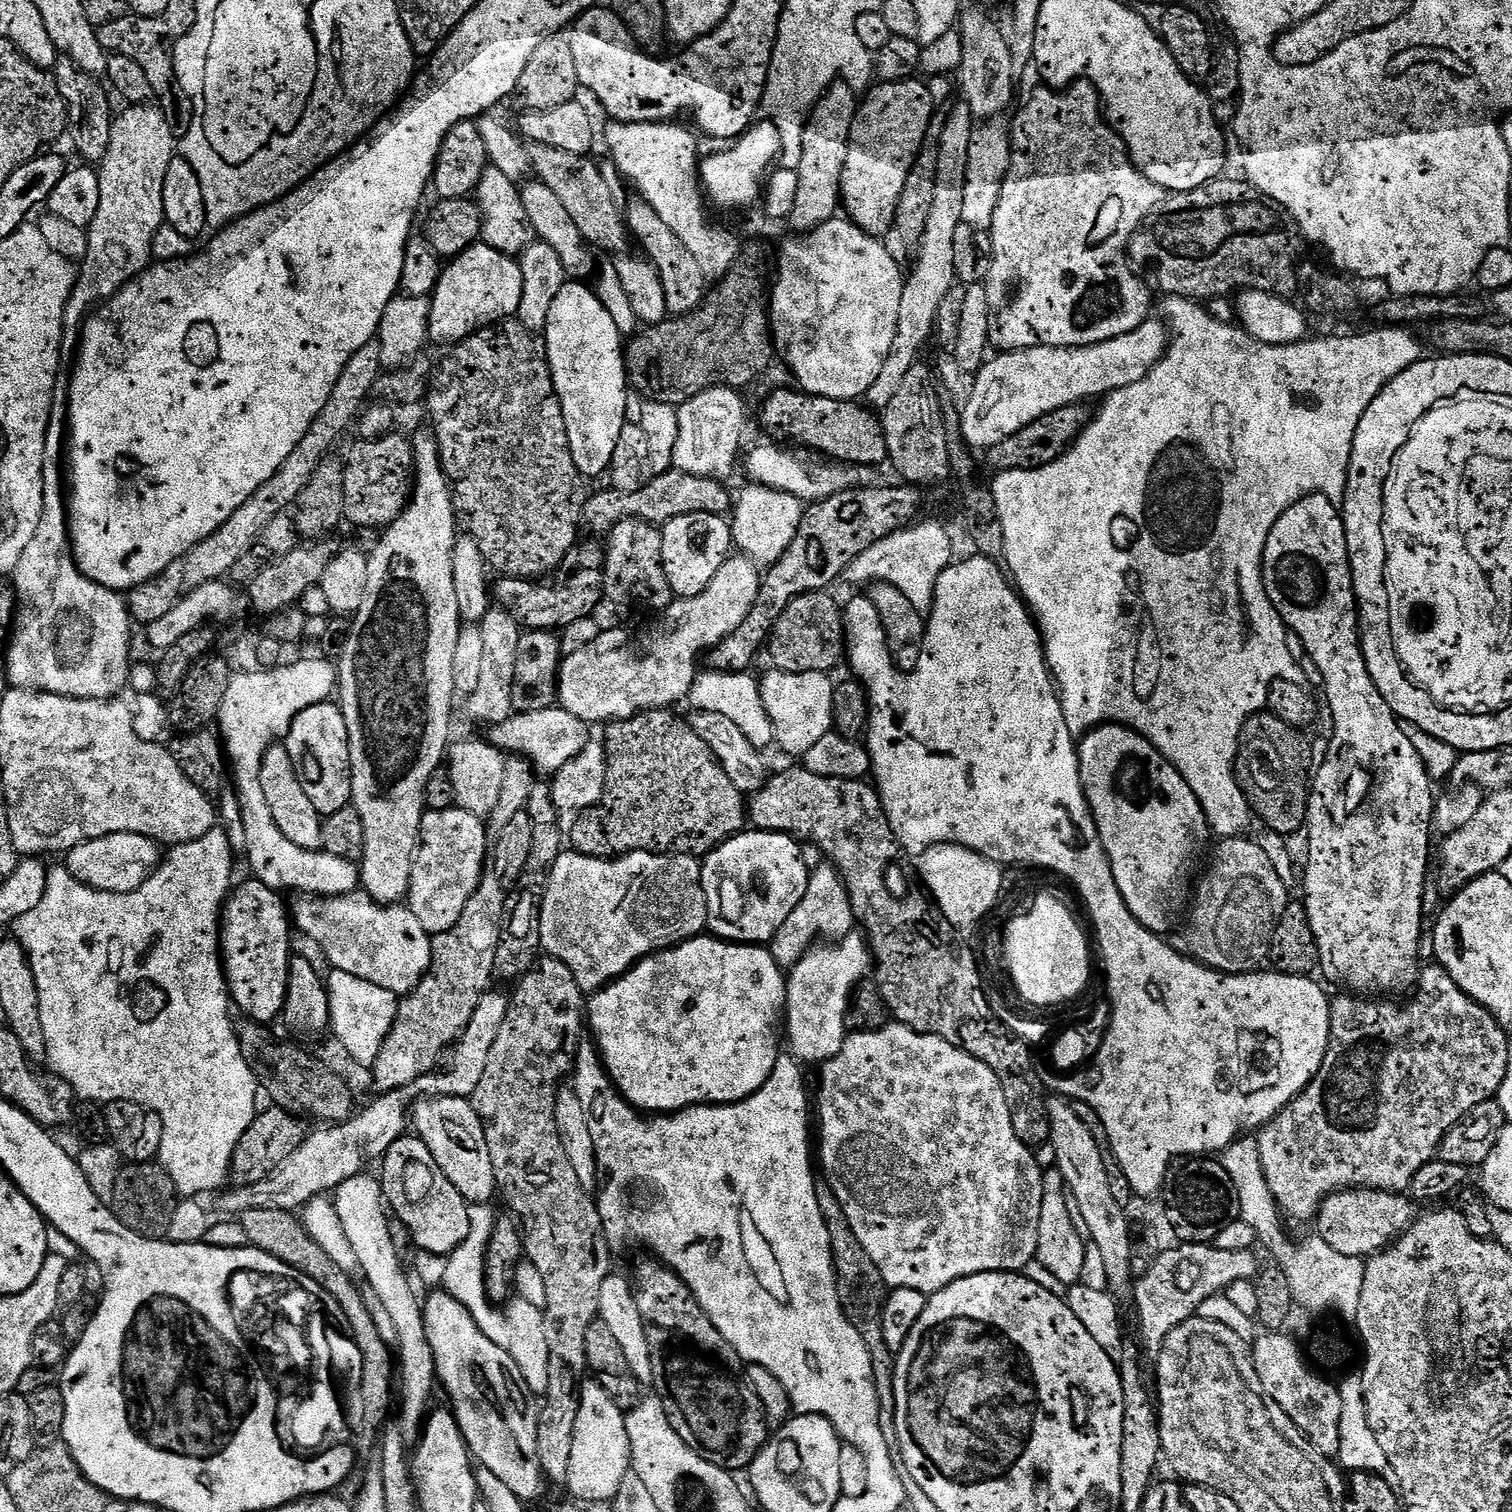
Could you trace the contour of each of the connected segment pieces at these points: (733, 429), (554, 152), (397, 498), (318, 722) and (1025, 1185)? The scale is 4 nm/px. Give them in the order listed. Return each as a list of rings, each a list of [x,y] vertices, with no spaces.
[[[711,388],[690,398],[678,408],[678,442],[674,446],[673,465],[686,474],[698,474],[702,478],[727,481],[727,476],[736,468],[736,455],[744,440],[744,400],[734,388]]]
[[[528,144],[528,157],[532,163],[532,172],[537,181],[543,182],[554,190],[558,202],[566,206],[570,218],[574,218],[574,226],[584,235],[593,249],[601,248],[611,254],[624,254],[629,251],[630,233],[622,208],[616,205],[614,189],[606,186],[606,178],[602,178],[602,170],[591,155],[569,154],[566,150],[557,150],[555,146]]]
[[[407,435],[383,436],[377,440],[360,440],[349,450],[344,466],[346,498],[344,518],[360,528],[383,529],[404,512],[412,494],[414,461],[412,442]]]
[[[325,702],[306,706],[306,710],[302,710],[302,714],[298,714],[290,726],[286,747],[302,782],[302,790],[306,790],[310,802],[314,802],[314,810],[318,810],[321,817],[338,814],[338,810],[351,805],[350,746],[346,734],[346,718],[339,703]]]
[[[889,1022],[883,1028],[875,1030],[856,1030],[851,1034],[845,1035],[842,1050],[838,1050],[838,1054],[832,1060],[823,1061],[820,1072],[820,1093],[814,1096],[814,1120],[820,1123],[820,1148],[818,1144],[818,1168],[822,1173],[823,1183],[830,1186],[830,1190],[834,1190],[834,1198],[838,1198],[838,1202],[842,1206],[842,1210],[846,1214],[846,1218],[850,1218],[850,1230],[854,1230],[858,1242],[862,1242],[862,1250],[866,1250],[866,1254],[870,1254],[870,1262],[874,1262],[874,1266],[878,1266],[878,1270],[882,1274],[885,1285],[889,1289],[909,1288],[910,1290],[918,1290],[923,1296],[929,1297],[936,1292],[941,1292],[946,1286],[950,1286],[955,1280],[961,1280],[967,1276],[973,1276],[979,1272],[1015,1272],[1023,1273],[1024,1267],[1031,1260],[1036,1259],[1036,1251],[1038,1250],[1038,1222],[1042,1218],[1042,1194],[1044,1193],[1044,1172],[1040,1168],[1038,1162],[1033,1156],[1033,1149],[1029,1145],[1024,1144],[1018,1134],[1014,1134],[1014,1122],[1012,1121],[1012,1111],[1006,1102],[1006,1094],[1002,1090],[1000,1080],[994,1074],[994,1070],[990,1070],[990,1066],[986,1066],[981,1060],[976,1060],[969,1052],[964,1052],[962,1048],[956,1048],[950,1042],[946,1042],[940,1036],[930,1036],[927,1032],[915,1032],[913,1028],[907,1028],[904,1024]]]

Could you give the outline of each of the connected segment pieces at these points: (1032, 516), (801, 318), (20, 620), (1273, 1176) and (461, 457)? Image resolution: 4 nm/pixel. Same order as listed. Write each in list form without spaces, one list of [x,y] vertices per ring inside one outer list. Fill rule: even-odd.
[[[1169,296],[1163,302],[1165,303],[1165,314],[1163,313],[1163,315],[1170,325],[1171,340],[1164,357],[1148,371],[1146,378],[1142,378],[1142,382],[1134,382],[1134,386],[1126,386],[1117,392],[1109,392],[1107,396],[1103,397],[1101,404],[1104,405],[1101,406],[1100,413],[1097,416],[1095,413],[1091,417],[1090,422],[1085,426],[1080,437],[1076,439],[1076,443],[1064,455],[1059,456],[1053,464],[1047,464],[1041,468],[1001,472],[995,477],[996,481],[990,484],[990,488],[996,498],[996,518],[1000,521],[1002,534],[1004,535],[1004,554],[1002,560],[1006,565],[1007,575],[1014,581],[1016,591],[1020,593],[1024,603],[1028,605],[1031,615],[1040,629],[1040,638],[1044,642],[1044,658],[1048,661],[1048,670],[1052,673],[1052,679],[1055,687],[1058,689],[1062,714],[1066,718],[1066,726],[1070,726],[1073,736],[1077,738],[1083,736],[1085,732],[1091,732],[1092,729],[1100,727],[1102,724],[1123,724],[1125,728],[1133,728],[1137,734],[1146,737],[1176,767],[1178,774],[1182,774],[1182,778],[1186,778],[1190,790],[1194,790],[1194,794],[1206,814],[1211,833],[1219,839],[1235,839],[1245,835],[1250,822],[1252,823],[1251,808],[1236,780],[1234,771],[1236,750],[1240,739],[1240,732],[1244,728],[1244,722],[1245,720],[1249,720],[1251,716],[1257,715],[1267,705],[1268,687],[1274,681],[1292,680],[1296,684],[1307,685],[1307,676],[1300,669],[1300,661],[1290,654],[1290,649],[1286,646],[1286,636],[1289,632],[1288,627],[1286,627],[1284,619],[1280,617],[1278,610],[1272,605],[1270,598],[1266,594],[1266,586],[1264,585],[1264,547],[1268,541],[1268,535],[1274,526],[1274,522],[1278,522],[1280,515],[1290,506],[1294,506],[1294,502],[1298,502],[1304,496],[1319,494],[1325,496],[1334,505],[1343,505],[1344,495],[1346,494],[1346,482],[1348,481],[1348,467],[1350,466],[1350,458],[1352,457],[1352,443],[1354,442],[1354,434],[1358,430],[1358,422],[1362,418],[1362,414],[1366,414],[1370,402],[1374,402],[1374,398],[1378,398],[1380,391],[1394,377],[1402,374],[1402,370],[1406,370],[1419,362],[1422,358],[1422,352],[1420,352],[1419,342],[1408,333],[1411,331],[1404,326],[1376,326],[1373,327],[1373,332],[1364,332],[1361,336],[1324,336],[1321,340],[1305,338],[1299,344],[1286,344],[1283,346],[1278,344],[1263,344],[1255,340],[1249,332],[1244,331],[1243,328],[1237,326],[1235,323],[1232,323],[1232,325],[1227,324],[1224,320],[1211,320],[1208,317],[1207,310],[1204,309],[1207,307],[1201,306],[1195,300],[1190,300],[1183,296]]]
[[[833,218],[807,234],[789,237],[780,248],[780,257],[775,257],[774,283],[770,288],[770,323],[775,347],[796,375],[799,391],[859,401],[867,397],[874,378],[882,374],[890,346],[894,346],[905,273],[901,264],[890,258],[883,239],[866,234],[847,218]]]
[[[57,379],[52,391],[42,466],[42,518],[38,518],[38,530],[34,530],[34,538],[30,538],[26,550],[22,550],[22,558],[18,558],[18,566],[10,574],[10,583],[16,593],[16,614],[10,625],[13,636],[8,644],[8,680],[12,688],[28,688],[31,692],[49,692],[75,700],[110,700],[129,687],[134,621],[125,597],[86,578],[76,567],[72,554],[66,488],[60,485],[60,456],[62,460],[66,452],[68,385],[67,379]]]
[[[1435,962],[1429,964],[1429,968],[1425,967],[1418,977],[1418,983],[1411,993],[1412,1000],[1406,1001],[1405,1004],[1387,1004],[1389,1001],[1384,998],[1373,1002],[1371,999],[1361,998],[1356,994],[1340,994],[1337,1000],[1335,997],[1331,1001],[1328,1049],[1318,1074],[1300,1091],[1295,1100],[1291,1100],[1269,1124],[1259,1129],[1255,1139],[1258,1142],[1258,1150],[1262,1158],[1262,1170],[1266,1182],[1270,1186],[1270,1194],[1274,1194],[1276,1204],[1285,1221],[1311,1221],[1320,1210],[1320,1201],[1324,1200],[1330,1192],[1338,1192],[1341,1188],[1377,1188],[1383,1192],[1397,1194],[1411,1189],[1414,1174],[1418,1174],[1418,1170],[1422,1170],[1422,1166],[1437,1159],[1436,1151],[1444,1135],[1465,1114],[1474,1110],[1474,1106],[1493,1099],[1497,1090],[1502,1086],[1502,1078],[1506,1076],[1506,1066],[1510,1062],[1510,1056],[1508,1056],[1509,1036],[1481,1004],[1475,1004],[1457,986],[1454,978],[1450,978],[1450,974],[1446,974],[1444,968]]]
[[[509,318],[501,320],[499,324],[493,324],[491,328],[482,328],[472,336],[467,336],[451,349],[452,352],[441,364],[435,365],[428,385],[426,397],[426,416],[434,429],[436,445],[440,451],[440,467],[448,476],[452,485],[452,505],[462,517],[462,524],[466,527],[467,535],[475,538],[482,550],[484,560],[489,569],[501,577],[518,576],[521,580],[544,578],[555,573],[564,561],[571,548],[576,547],[576,523],[579,525],[584,518],[584,507],[590,495],[586,478],[574,466],[574,458],[570,454],[570,442],[566,434],[566,418],[562,414],[560,399],[556,393],[556,387],[552,381],[552,371],[548,365],[548,351],[544,345],[543,335],[537,334],[533,329],[520,323],[519,319]]]

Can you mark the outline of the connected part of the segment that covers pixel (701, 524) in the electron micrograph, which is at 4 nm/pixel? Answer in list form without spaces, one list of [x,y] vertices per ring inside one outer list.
[[[682,514],[662,528],[662,562],[666,582],[677,597],[697,596],[714,578],[714,574],[733,551],[732,525],[724,516]]]

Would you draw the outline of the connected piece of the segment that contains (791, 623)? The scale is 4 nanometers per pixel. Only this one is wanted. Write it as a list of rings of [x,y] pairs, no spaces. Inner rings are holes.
[[[827,591],[806,592],[794,598],[773,626],[766,652],[772,655],[773,669],[782,672],[831,673],[846,656],[844,613]]]

